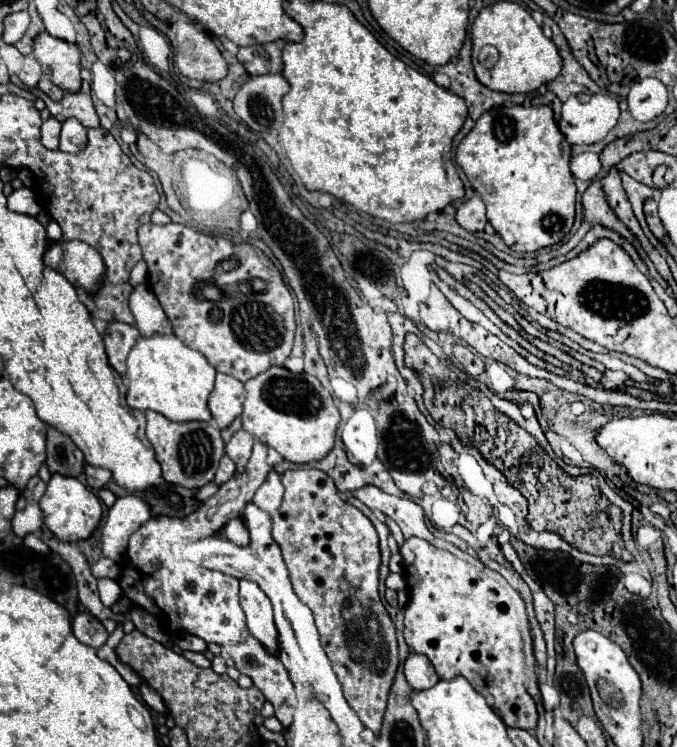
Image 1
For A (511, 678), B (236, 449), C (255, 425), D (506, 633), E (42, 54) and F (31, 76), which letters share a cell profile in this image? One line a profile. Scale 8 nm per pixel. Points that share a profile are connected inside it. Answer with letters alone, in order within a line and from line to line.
A D
B
C
E
F

